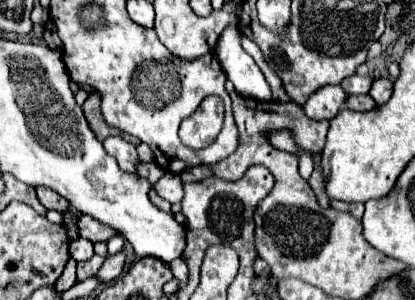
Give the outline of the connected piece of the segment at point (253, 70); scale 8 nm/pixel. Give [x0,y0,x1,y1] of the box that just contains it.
[215,23,271,101]

